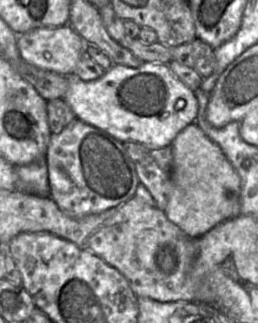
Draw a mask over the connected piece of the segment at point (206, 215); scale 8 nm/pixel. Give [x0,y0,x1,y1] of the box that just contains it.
[165,126,241,240]

